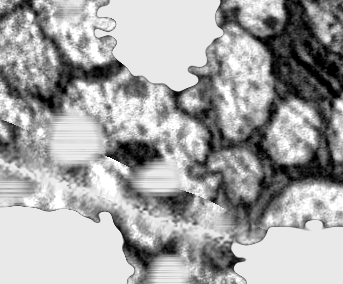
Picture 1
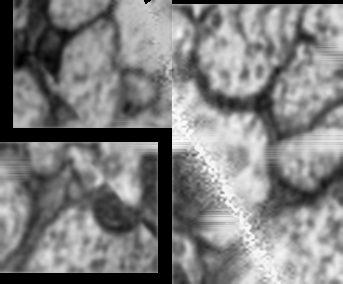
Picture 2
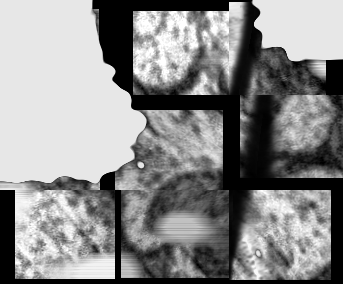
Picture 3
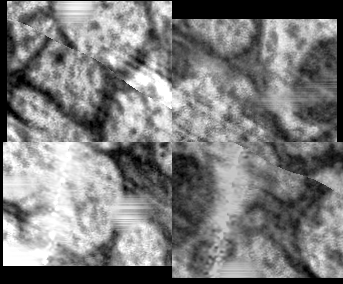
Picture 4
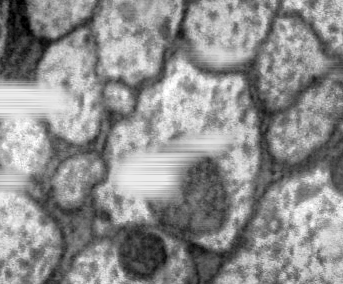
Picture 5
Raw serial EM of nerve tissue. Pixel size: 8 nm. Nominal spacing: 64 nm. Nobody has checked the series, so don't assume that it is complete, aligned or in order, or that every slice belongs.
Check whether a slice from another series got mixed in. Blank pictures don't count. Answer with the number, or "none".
none

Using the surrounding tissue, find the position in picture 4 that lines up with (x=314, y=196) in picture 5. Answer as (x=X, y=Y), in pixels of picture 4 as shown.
(x=205, y=86)

